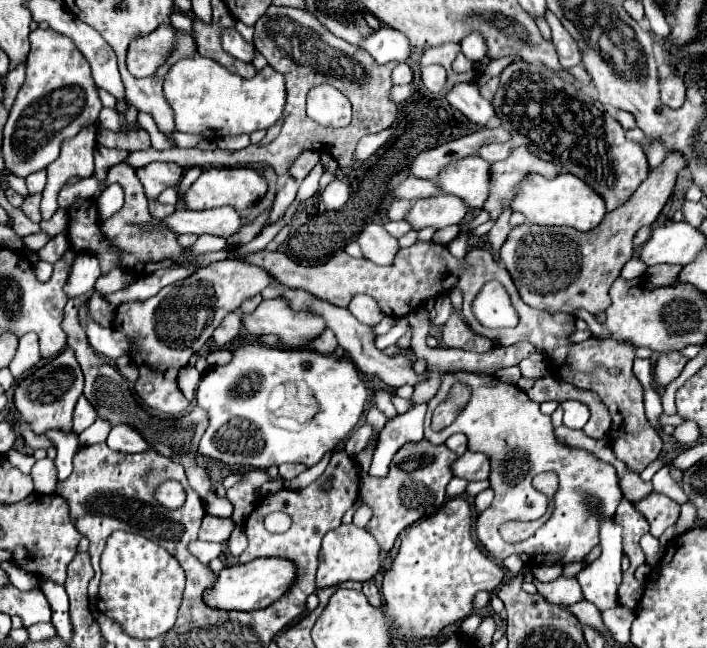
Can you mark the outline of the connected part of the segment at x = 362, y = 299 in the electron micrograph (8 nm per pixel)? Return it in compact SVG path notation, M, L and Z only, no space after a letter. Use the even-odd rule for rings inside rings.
M355 295L347 309L357 317L357 321L361 321L361 323L365 323L365 325L375 327L375 325L381 321L381 309L379 309L379 305L373 301L373 297Z

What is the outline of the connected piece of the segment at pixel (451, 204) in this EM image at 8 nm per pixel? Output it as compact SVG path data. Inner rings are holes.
M445 193L415 201L413 209L407 215L407 221L413 229L423 229L433 225L435 229L443 229L447 225L457 225L463 221L467 213L465 203L459 197L449 197Z

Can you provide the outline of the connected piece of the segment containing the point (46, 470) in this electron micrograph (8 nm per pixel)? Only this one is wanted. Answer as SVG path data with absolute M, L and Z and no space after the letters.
M48 457L37 460L30 475L37 493L53 493L58 482L57 469L53 460Z

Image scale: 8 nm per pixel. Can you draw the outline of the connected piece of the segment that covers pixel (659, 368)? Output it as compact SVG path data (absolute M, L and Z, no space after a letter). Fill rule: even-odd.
M679 351L661 353L657 363L655 363L655 383L659 387L667 387L673 379L679 377L685 363L687 363L687 359Z

